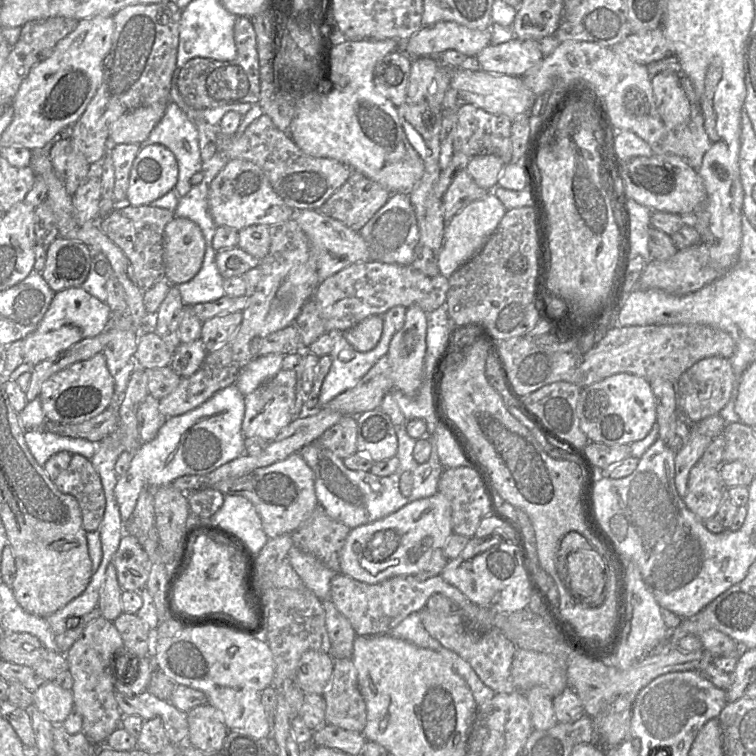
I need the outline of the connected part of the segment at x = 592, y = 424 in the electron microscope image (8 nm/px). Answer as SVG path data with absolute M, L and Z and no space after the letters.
M617 373L582 388L578 402L579 425L590 442L632 444L645 438L657 422L656 402L650 382L630 373Z

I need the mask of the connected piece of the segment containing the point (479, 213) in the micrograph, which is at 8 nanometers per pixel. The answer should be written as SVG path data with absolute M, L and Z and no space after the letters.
M492 191L454 215L446 224L444 241L438 254L440 274L449 279L457 269L477 254L494 233L506 212L505 206Z

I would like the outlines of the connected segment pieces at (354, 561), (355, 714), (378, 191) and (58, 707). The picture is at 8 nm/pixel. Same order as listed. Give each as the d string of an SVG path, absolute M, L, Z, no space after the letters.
M437 492L428 498L410 502L388 516L351 529L340 553L340 573L368 584L395 576L415 576L427 566L435 550L443 549L452 534L450 503Z
M351 658L335 660L330 684L322 696L327 725L362 733L366 724L366 707Z
M353 171L347 181L317 211L358 232L383 207L392 191Z
M45 681L33 692L33 707L40 711L53 725L63 724L74 709L72 690Z

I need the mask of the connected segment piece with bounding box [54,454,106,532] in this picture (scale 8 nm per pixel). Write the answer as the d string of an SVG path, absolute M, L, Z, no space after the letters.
M73 454L68 468L58 475L54 483L59 491L78 501L84 530L97 531L104 517L106 499L100 476L91 461Z

